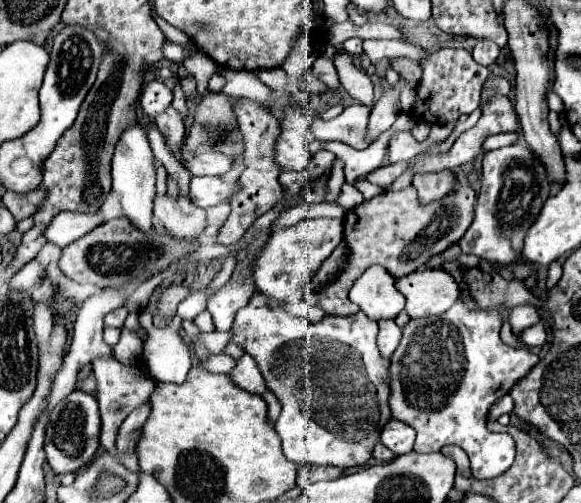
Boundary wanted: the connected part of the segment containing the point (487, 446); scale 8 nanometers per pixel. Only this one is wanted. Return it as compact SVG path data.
M459 299L449 311L437 317L427 319L409 319L403 325L403 337L399 347L391 357L389 367L389 409L391 415L407 425L411 425L417 433L413 451L431 453L441 451L445 445L459 445L471 459L471 473L475 479L491 479L503 475L515 459L515 443L511 435L491 433L487 429L487 409L509 393L509 389L519 383L539 361L539 355L529 353L527 349L515 349L501 341L501 315L497 309L473 309L469 311Z

